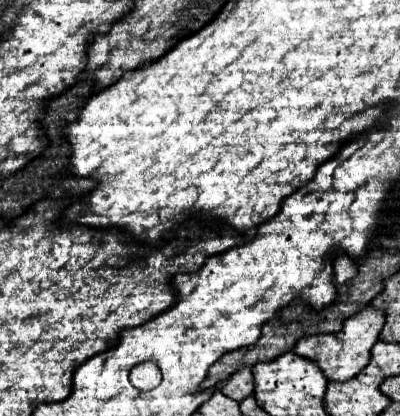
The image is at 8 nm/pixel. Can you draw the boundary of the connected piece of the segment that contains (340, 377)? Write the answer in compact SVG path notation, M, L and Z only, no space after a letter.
M368 306L364 312L348 318L340 332L302 338L294 346L294 354L316 362L318 368L324 372L324 376L330 382L344 382L344 380L350 380L352 376L356 376L370 362L370 350L378 342L378 334L380 334L382 326L384 326L384 314L380 310L374 310L372 306Z

